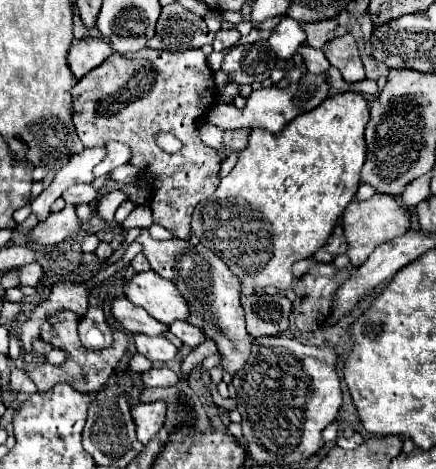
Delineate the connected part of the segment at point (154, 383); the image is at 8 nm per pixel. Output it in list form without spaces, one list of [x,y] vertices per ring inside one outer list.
[[[167,367],[153,368],[142,374],[142,380],[146,387],[171,387],[177,384],[181,378]]]

